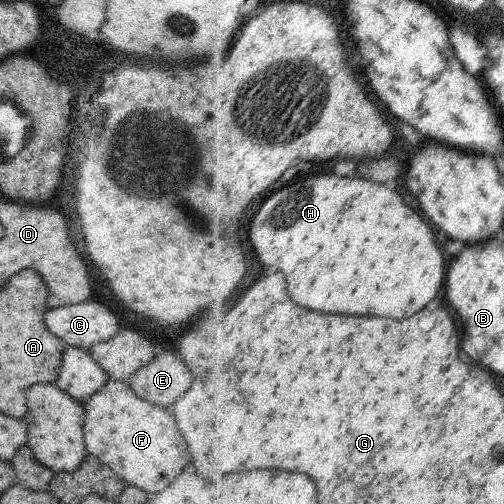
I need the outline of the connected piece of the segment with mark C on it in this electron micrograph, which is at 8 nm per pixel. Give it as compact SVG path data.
M92 298L80 304L48 309L44 315L44 324L54 336L64 340L68 347L81 348L87 352L95 344L110 340L121 328L112 310Z

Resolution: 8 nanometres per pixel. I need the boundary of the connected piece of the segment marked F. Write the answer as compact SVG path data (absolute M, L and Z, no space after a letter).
M129 379L108 381L83 405L86 457L92 456L92 460L100 460L100 464L104 464L104 472L112 472L112 476L116 476L116 480L124 484L124 492L128 492L128 488L136 488L136 492L148 492L148 496L152 496L164 492L182 471L190 469L192 456L180 429L174 424L174 418L166 412L168 408L162 408L136 396L130 384Z

